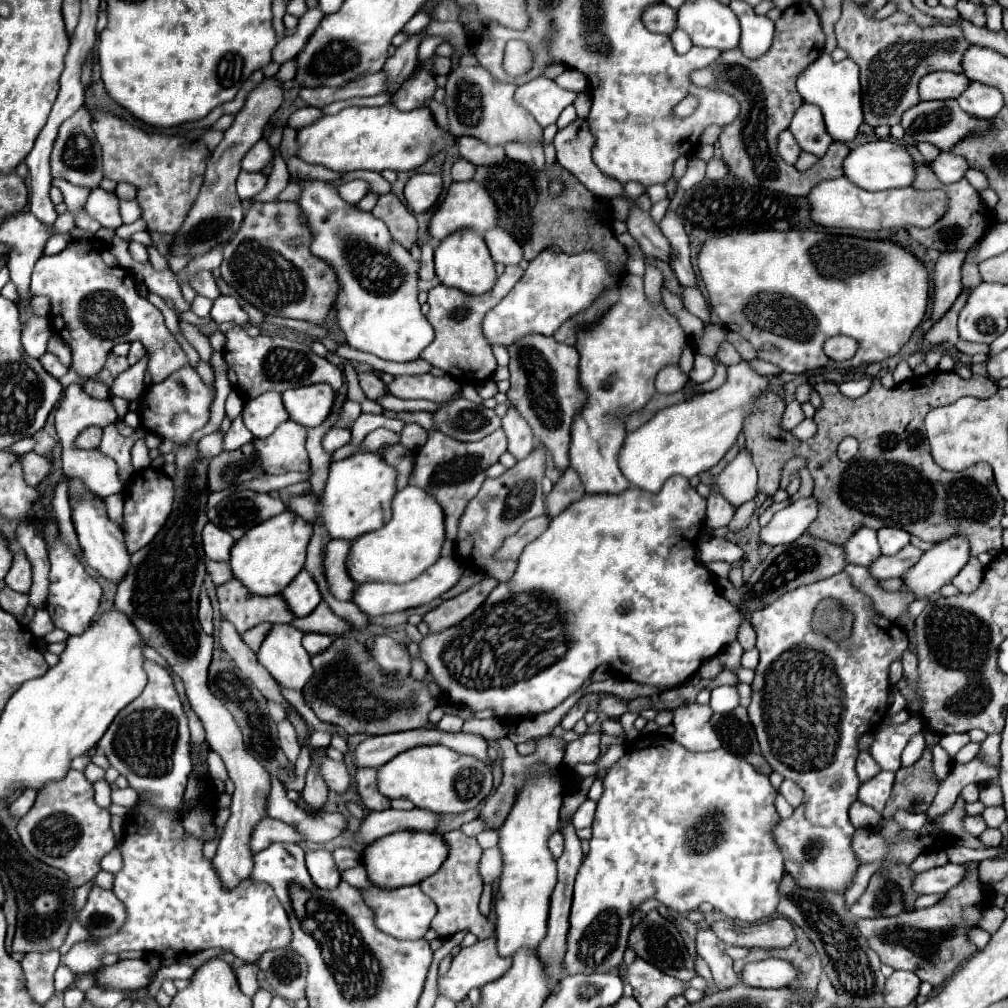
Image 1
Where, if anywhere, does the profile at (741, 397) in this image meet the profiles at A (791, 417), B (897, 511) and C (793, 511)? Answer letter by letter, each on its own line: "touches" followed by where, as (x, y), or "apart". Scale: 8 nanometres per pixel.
A: apart
B: touches (747, 418)
C: apart

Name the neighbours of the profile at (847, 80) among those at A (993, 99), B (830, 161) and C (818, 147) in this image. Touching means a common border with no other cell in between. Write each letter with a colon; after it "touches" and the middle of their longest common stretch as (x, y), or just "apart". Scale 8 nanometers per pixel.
A: apart
B: touches (801, 71)
C: touches (822, 118)

